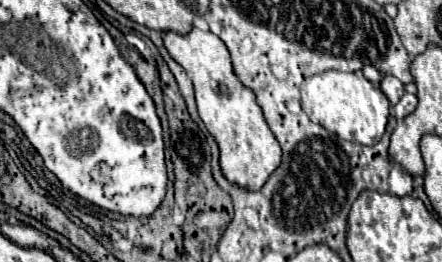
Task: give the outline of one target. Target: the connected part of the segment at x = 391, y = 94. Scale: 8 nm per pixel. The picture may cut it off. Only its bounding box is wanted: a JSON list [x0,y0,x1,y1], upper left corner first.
[380,75,404,105]

